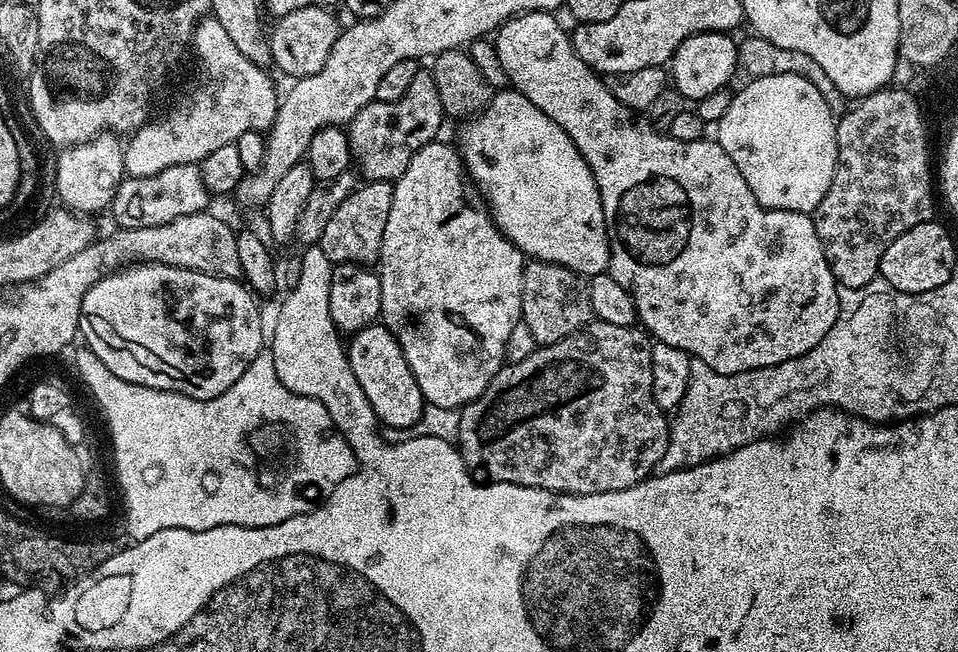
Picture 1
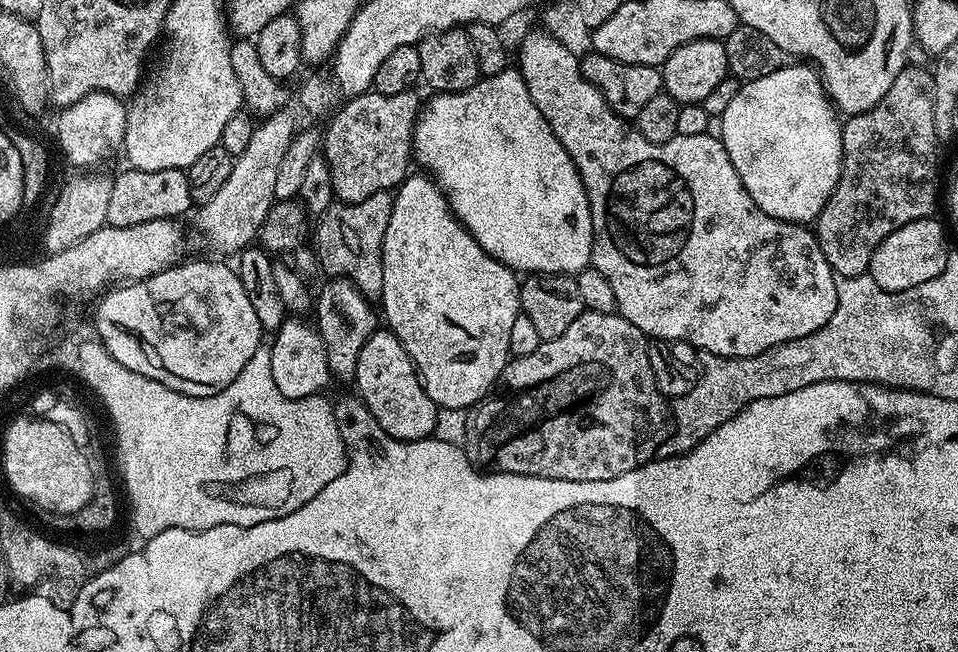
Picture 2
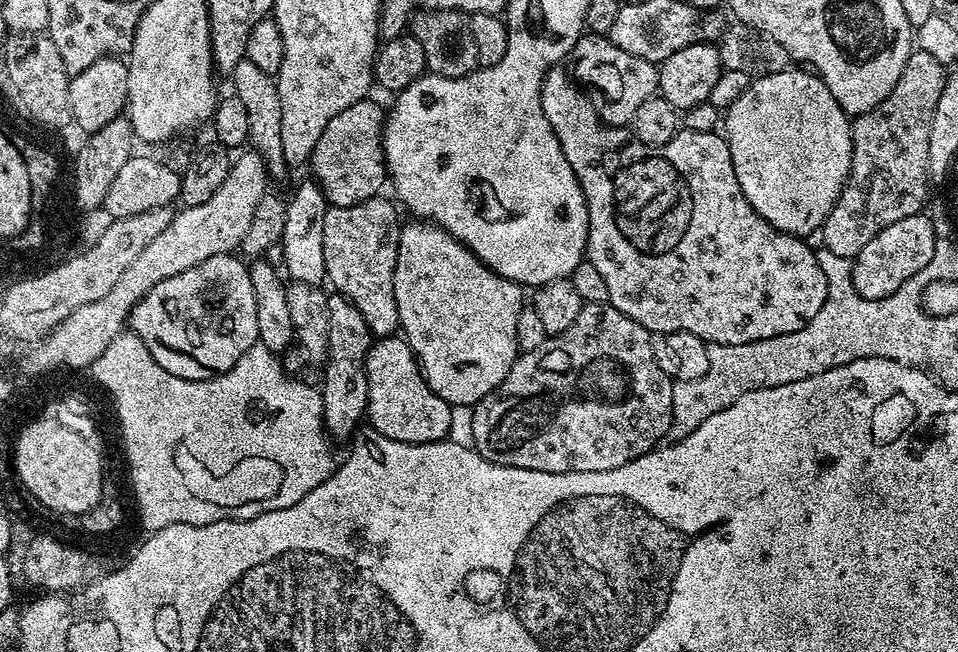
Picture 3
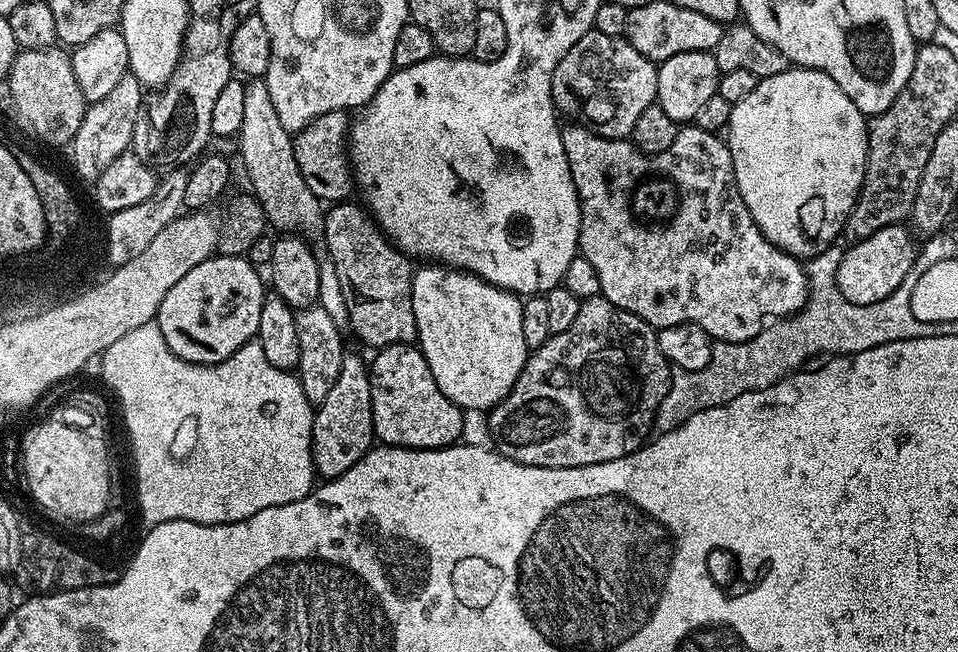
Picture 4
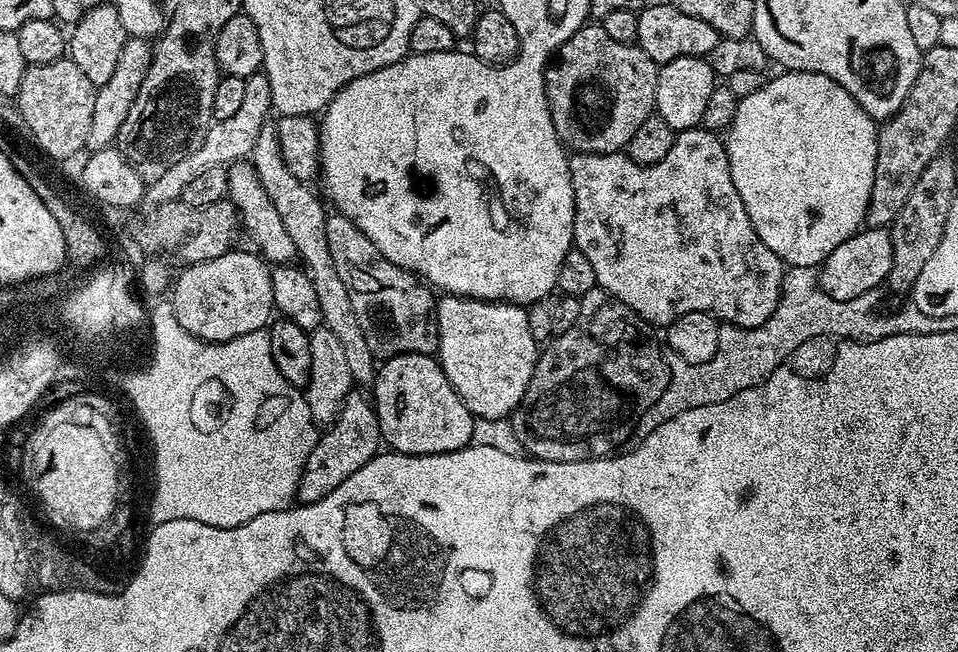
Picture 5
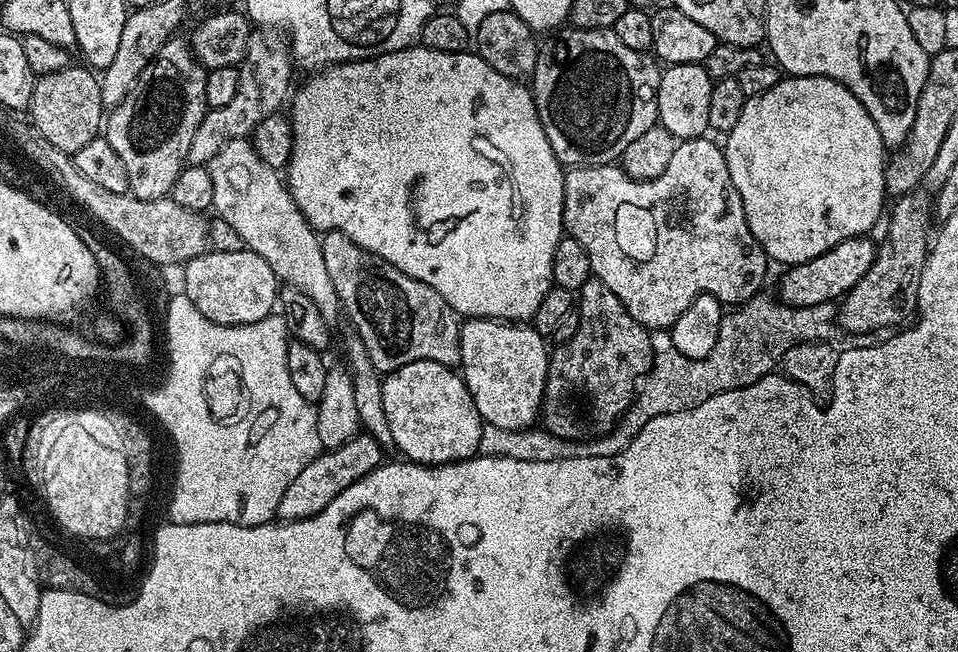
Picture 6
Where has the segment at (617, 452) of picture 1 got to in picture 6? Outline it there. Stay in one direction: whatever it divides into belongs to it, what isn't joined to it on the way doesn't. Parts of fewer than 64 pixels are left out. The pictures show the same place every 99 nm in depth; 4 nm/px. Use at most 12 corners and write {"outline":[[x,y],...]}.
{"outline":[[591,278],[539,419],[607,436],[652,371],[649,329]]}

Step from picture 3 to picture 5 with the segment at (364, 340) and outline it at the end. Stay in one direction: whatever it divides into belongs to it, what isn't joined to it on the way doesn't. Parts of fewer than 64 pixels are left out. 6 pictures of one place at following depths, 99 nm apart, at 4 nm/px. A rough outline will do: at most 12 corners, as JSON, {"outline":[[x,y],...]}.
{"outline":[[348,393],[319,433],[300,504],[338,490],[381,451],[375,403]]}

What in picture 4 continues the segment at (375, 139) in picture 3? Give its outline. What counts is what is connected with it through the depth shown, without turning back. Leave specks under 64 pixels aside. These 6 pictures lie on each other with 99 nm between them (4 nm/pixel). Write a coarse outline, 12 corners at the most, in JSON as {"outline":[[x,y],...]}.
{"outline":[[347,111],[292,138],[294,162],[322,202],[354,192]]}

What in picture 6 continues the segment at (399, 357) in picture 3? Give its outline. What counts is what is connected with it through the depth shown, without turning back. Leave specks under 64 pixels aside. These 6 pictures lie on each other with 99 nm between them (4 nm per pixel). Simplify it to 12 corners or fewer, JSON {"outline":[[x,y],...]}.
{"outline":[[410,362],[383,377],[396,448],[433,466],[480,451],[459,371]]}

